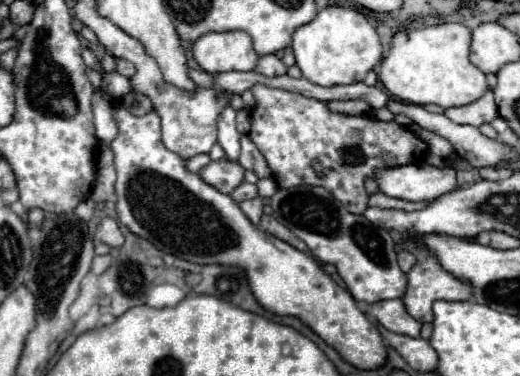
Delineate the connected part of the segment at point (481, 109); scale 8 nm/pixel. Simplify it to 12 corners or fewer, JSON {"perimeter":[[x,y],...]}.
{"perimeter":[[488,75],[490,91],[444,115],[458,125],[480,127],[498,117],[492,97],[496,75]]}

